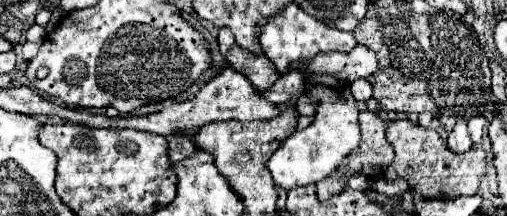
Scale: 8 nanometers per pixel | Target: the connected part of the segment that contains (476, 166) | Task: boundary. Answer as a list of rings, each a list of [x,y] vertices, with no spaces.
[[[392,120],[386,126],[386,140],[394,148],[394,162],[386,168],[384,178],[388,182],[404,178],[414,192],[420,192],[430,200],[454,200],[458,196],[476,194],[480,182],[488,174],[488,156],[482,146],[472,146],[468,152],[456,154],[438,132],[420,126],[412,120]]]

